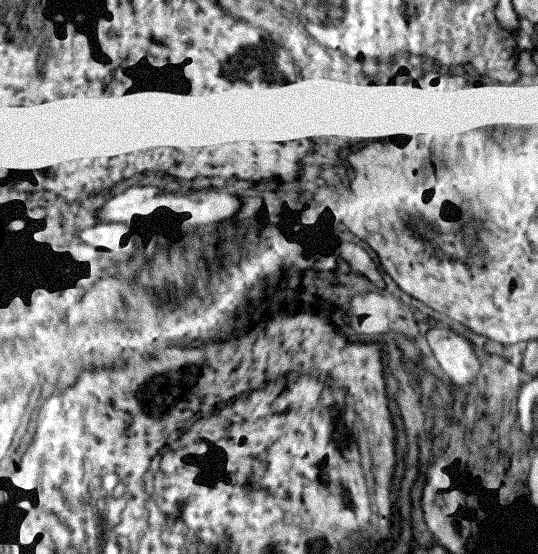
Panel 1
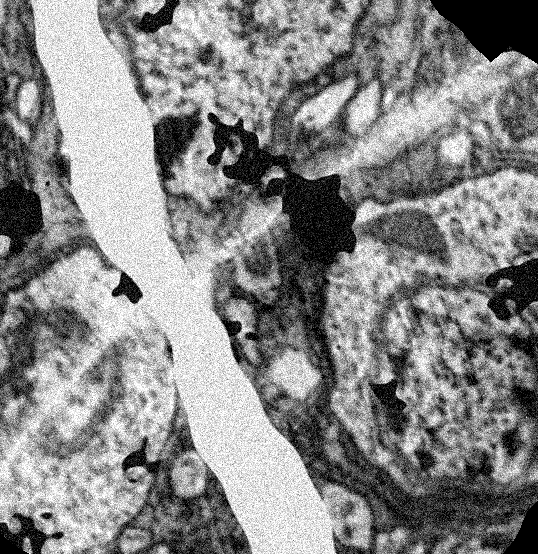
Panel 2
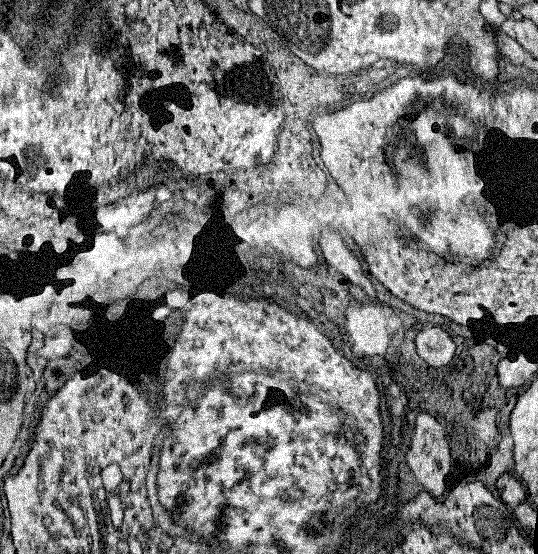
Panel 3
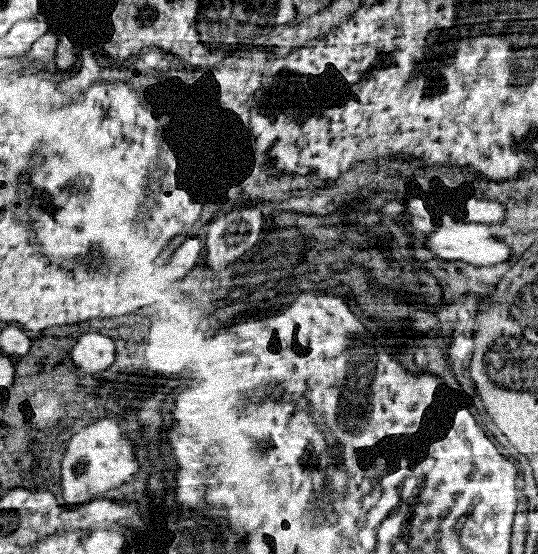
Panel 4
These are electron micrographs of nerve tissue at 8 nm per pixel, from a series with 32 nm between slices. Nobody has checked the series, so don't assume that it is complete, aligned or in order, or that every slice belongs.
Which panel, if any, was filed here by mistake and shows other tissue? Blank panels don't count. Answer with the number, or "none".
none

